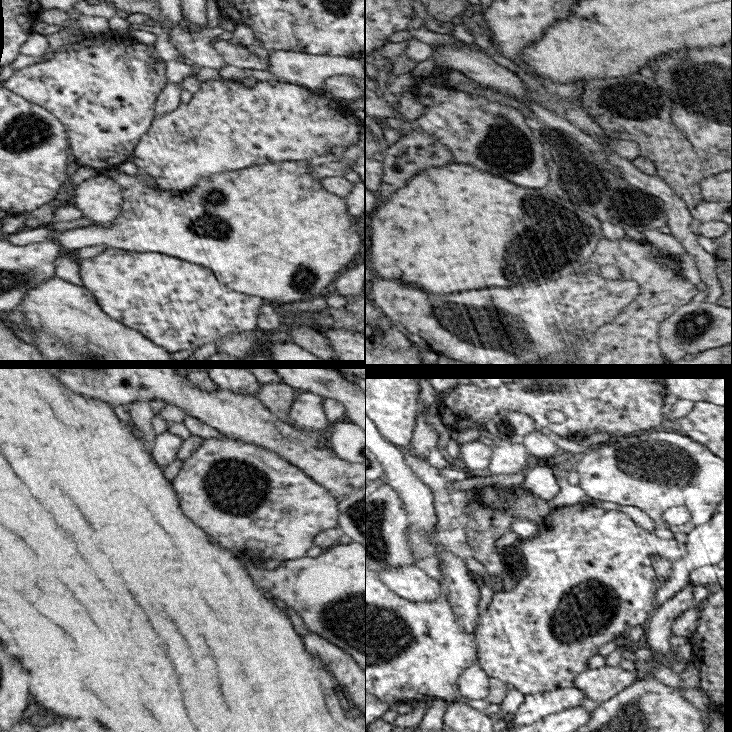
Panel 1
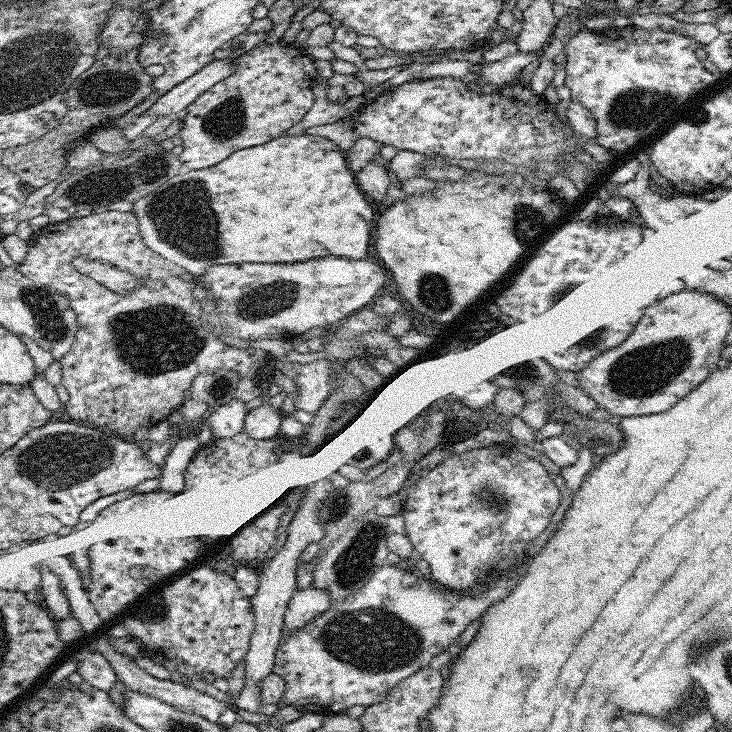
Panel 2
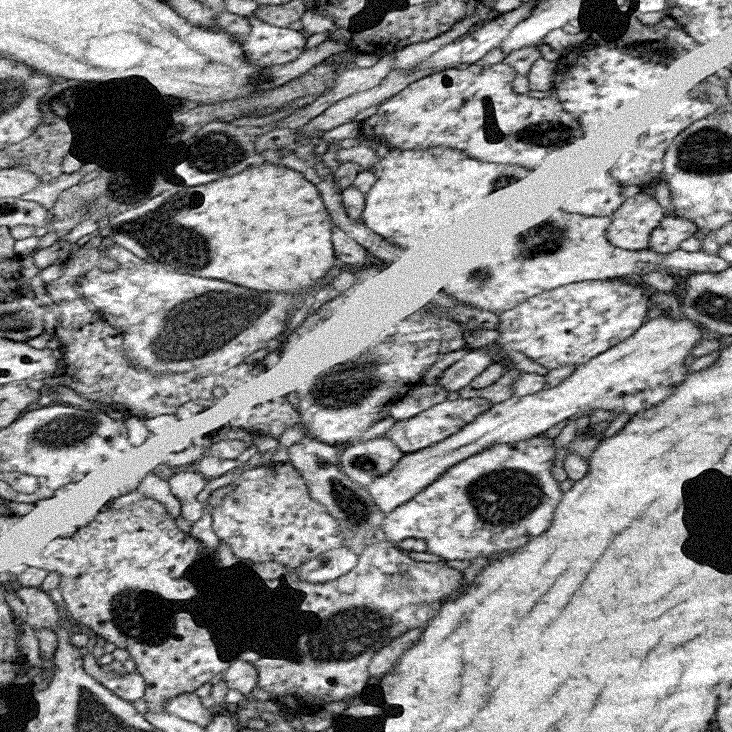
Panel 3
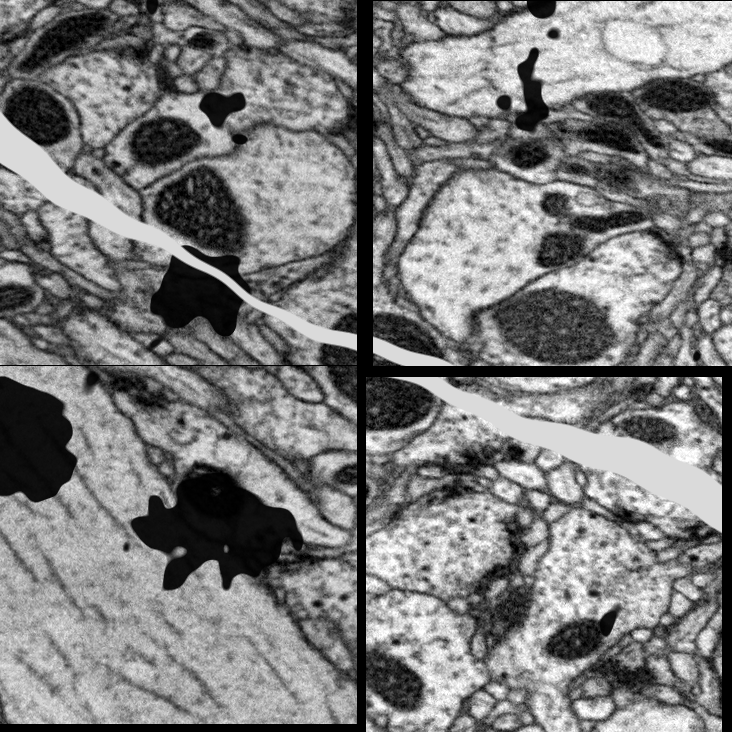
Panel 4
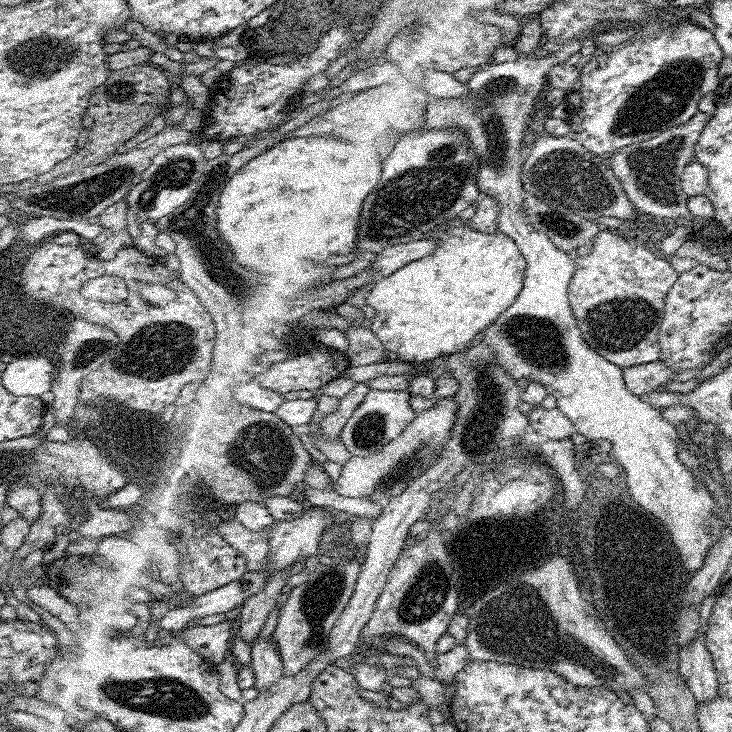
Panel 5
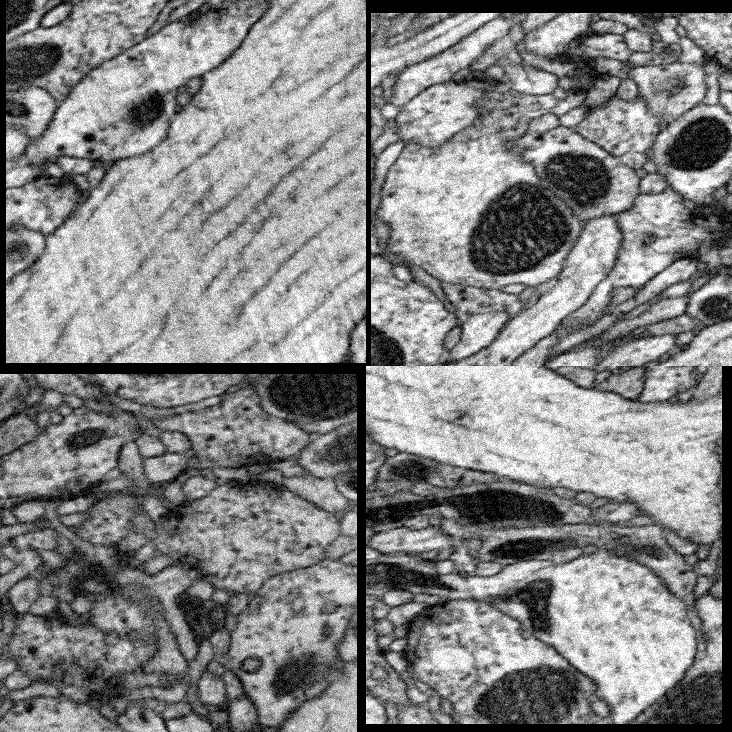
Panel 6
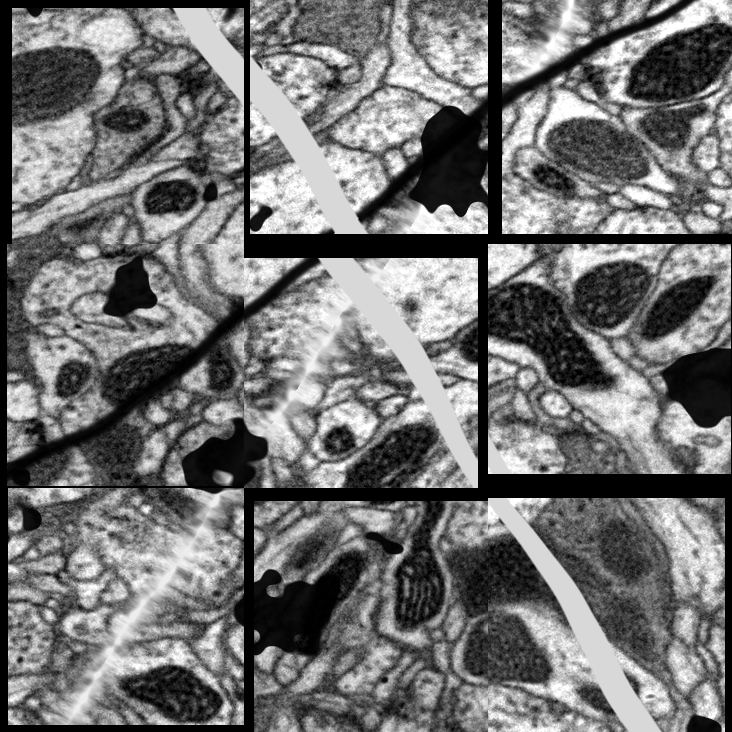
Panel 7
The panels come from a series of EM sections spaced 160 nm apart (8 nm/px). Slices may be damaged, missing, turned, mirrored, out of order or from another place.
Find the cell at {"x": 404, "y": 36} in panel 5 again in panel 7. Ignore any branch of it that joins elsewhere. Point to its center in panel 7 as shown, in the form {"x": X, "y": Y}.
{"x": 385, "y": 119}

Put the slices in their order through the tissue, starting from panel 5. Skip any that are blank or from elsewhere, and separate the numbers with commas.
5, 7, 2, 1, 3, 4, 6

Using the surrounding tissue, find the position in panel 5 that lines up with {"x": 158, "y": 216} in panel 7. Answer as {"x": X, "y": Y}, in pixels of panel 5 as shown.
{"x": 151, "y": 191}

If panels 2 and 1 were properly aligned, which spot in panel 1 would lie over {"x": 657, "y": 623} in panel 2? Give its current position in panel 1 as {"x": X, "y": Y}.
{"x": 76, "y": 610}

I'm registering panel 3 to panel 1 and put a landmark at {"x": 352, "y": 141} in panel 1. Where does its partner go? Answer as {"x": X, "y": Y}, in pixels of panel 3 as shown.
{"x": 369, "y": 137}

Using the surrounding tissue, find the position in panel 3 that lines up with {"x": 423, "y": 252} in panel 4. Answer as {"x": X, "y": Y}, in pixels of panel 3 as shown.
{"x": 306, "y": 242}

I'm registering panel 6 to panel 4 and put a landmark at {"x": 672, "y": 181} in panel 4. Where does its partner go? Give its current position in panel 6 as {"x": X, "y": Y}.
{"x": 430, "y": 555}

